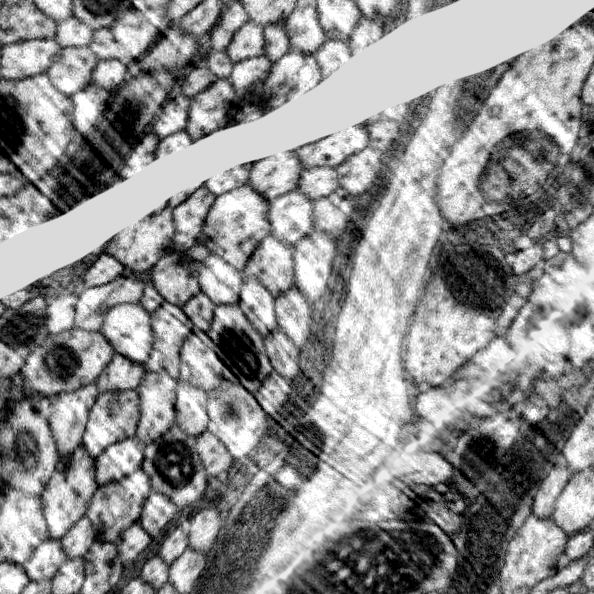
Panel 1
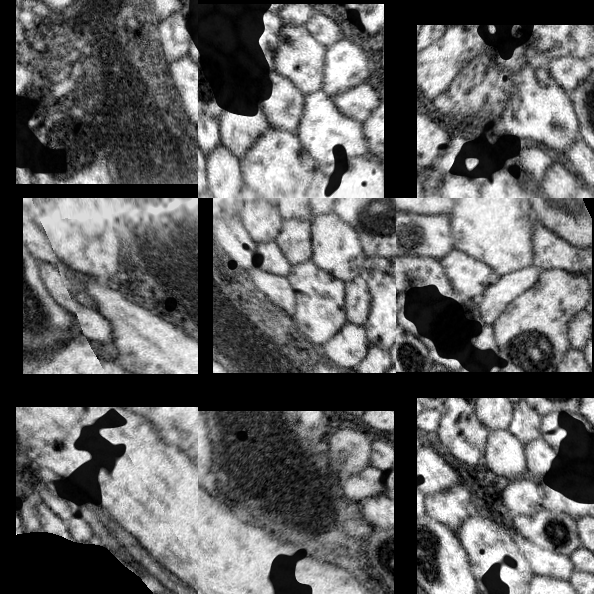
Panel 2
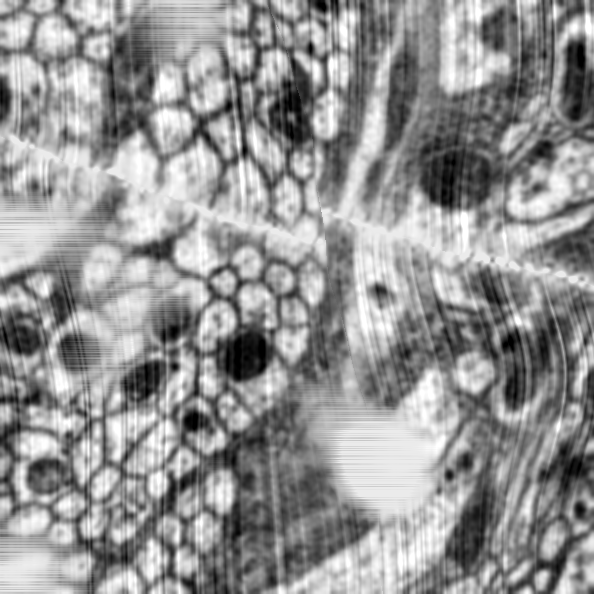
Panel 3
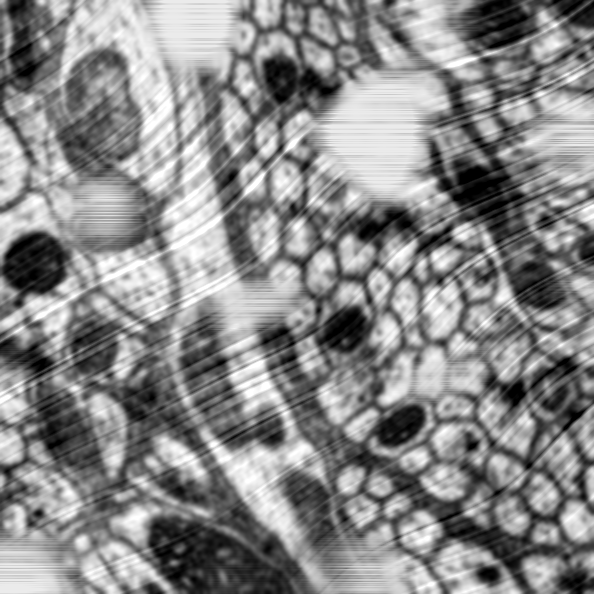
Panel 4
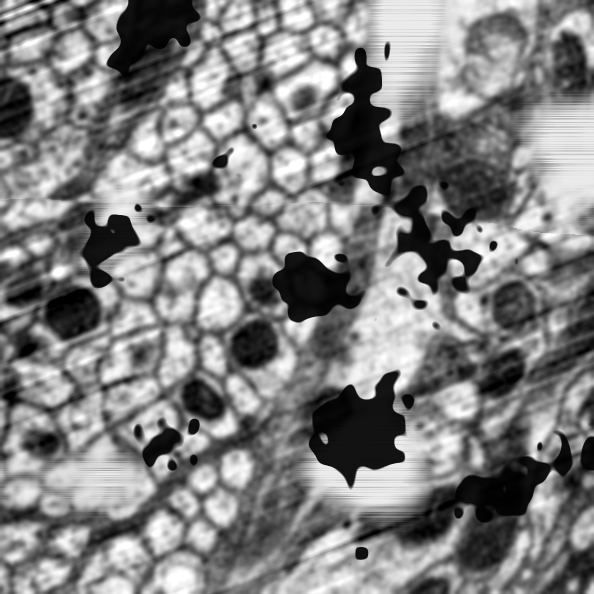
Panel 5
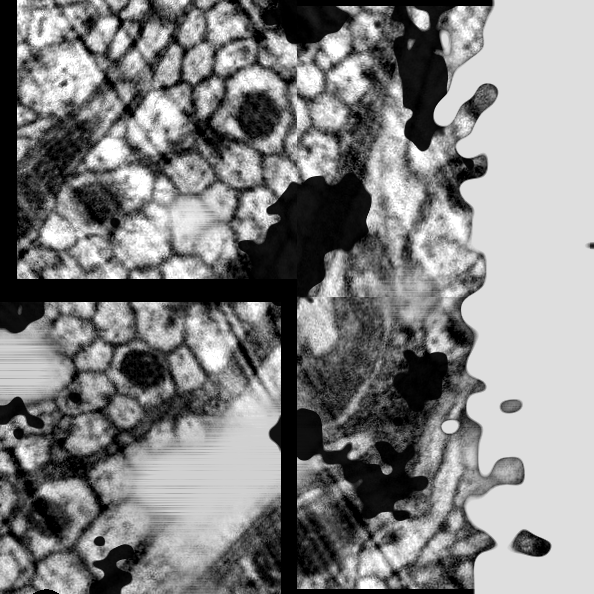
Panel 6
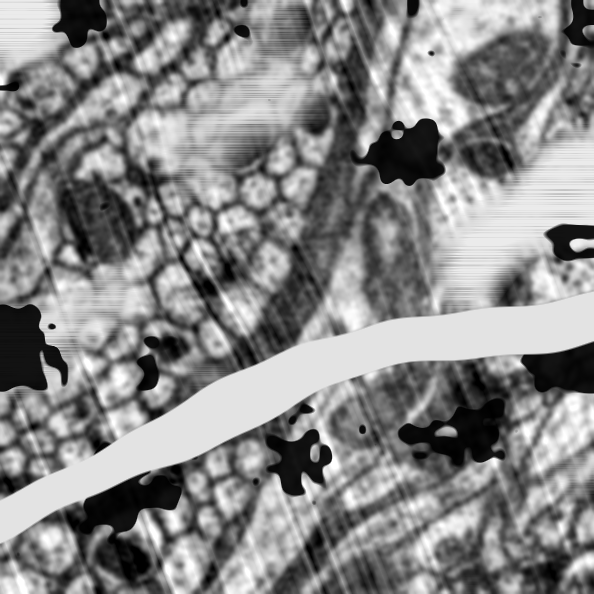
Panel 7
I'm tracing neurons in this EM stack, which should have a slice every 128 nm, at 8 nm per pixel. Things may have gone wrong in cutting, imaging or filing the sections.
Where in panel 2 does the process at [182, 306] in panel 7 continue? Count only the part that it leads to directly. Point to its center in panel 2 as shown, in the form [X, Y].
[357, 301]

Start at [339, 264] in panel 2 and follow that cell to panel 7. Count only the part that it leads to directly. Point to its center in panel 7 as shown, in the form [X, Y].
[203, 257]

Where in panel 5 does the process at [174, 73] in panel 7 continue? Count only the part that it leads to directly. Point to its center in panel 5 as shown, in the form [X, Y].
[144, 142]

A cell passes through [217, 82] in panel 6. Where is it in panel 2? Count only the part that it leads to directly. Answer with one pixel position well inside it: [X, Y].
[333, 139]

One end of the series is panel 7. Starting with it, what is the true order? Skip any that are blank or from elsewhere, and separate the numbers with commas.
7, 6, 4, 1, 5, 3, 2

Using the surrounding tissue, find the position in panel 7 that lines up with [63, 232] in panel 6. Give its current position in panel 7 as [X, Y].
[75, 256]

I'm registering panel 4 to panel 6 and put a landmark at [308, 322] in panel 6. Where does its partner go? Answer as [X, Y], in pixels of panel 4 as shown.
[250, 365]

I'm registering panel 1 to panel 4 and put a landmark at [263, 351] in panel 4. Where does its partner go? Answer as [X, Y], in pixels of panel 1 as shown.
[316, 392]

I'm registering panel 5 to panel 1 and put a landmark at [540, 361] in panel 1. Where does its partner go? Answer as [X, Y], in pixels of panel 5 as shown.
[557, 292]

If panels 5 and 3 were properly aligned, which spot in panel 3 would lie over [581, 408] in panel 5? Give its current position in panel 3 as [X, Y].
[588, 384]

